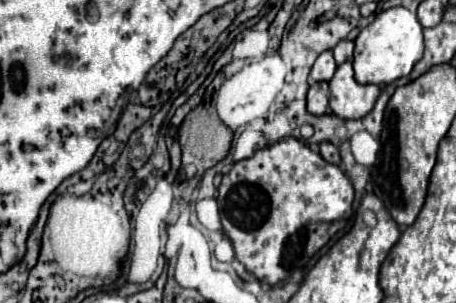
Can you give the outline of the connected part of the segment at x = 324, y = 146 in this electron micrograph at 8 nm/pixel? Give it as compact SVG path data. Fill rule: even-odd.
M322 142L320 144L320 156L330 162L330 164L340 164L340 154L338 154L338 148L330 142Z

